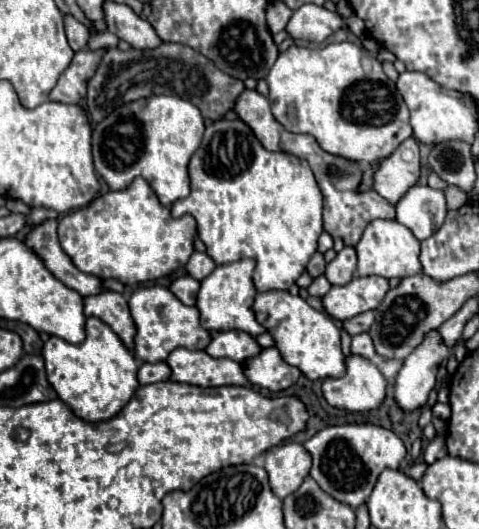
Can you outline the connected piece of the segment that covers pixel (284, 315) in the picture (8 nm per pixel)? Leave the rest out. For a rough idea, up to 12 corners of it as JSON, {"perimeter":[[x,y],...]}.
{"perimeter":[[282,290],[258,294],[256,320],[310,380],[346,374],[328,314]]}

